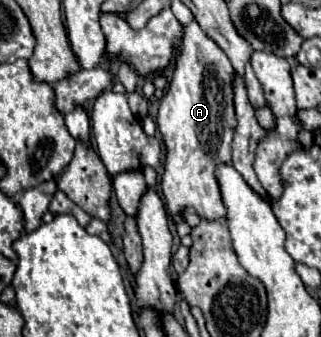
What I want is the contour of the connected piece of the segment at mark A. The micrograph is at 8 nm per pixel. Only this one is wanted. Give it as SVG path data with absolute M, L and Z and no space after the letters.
M197 21L185 25L173 79L157 115L157 127L165 143L161 189L173 223L179 223L179 213L185 207L195 209L201 219L221 219L227 213L219 195L215 167L219 163L231 163L231 135L235 131L231 79L235 79L235 71L225 51L203 35Z

